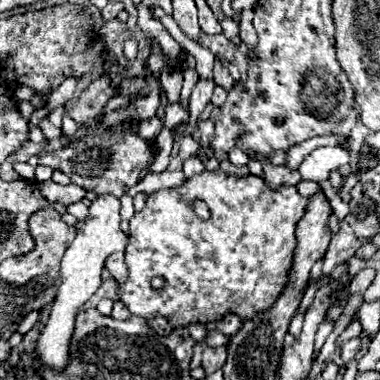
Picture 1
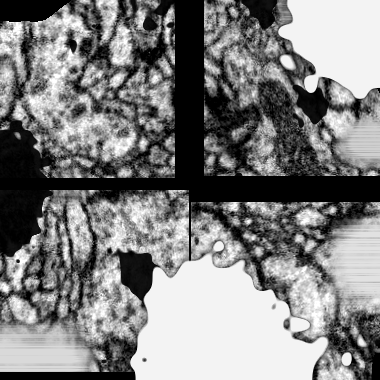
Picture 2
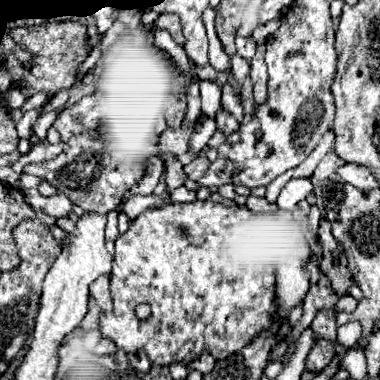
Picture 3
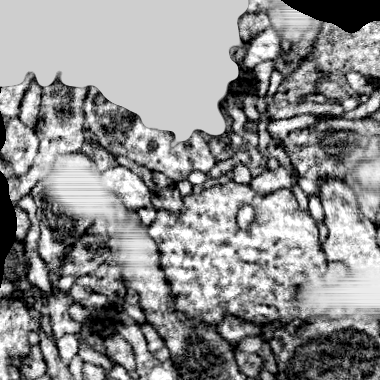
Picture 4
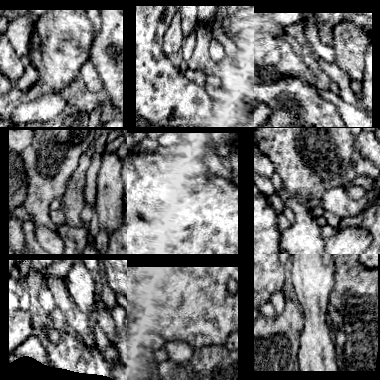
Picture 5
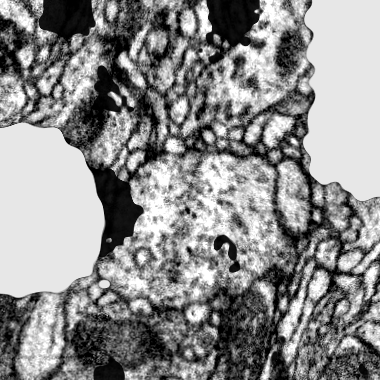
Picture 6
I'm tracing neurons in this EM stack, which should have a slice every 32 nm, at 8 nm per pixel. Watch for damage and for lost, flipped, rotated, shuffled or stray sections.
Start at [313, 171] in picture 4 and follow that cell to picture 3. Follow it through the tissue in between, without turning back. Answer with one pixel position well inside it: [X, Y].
[136, 204]

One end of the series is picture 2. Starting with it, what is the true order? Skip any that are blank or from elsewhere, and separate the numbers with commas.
2, 5, 6, 3, 1, 4

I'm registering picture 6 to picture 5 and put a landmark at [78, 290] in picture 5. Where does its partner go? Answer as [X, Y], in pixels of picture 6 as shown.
[317, 292]

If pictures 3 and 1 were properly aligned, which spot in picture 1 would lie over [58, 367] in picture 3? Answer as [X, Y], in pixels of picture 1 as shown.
[75, 335]

